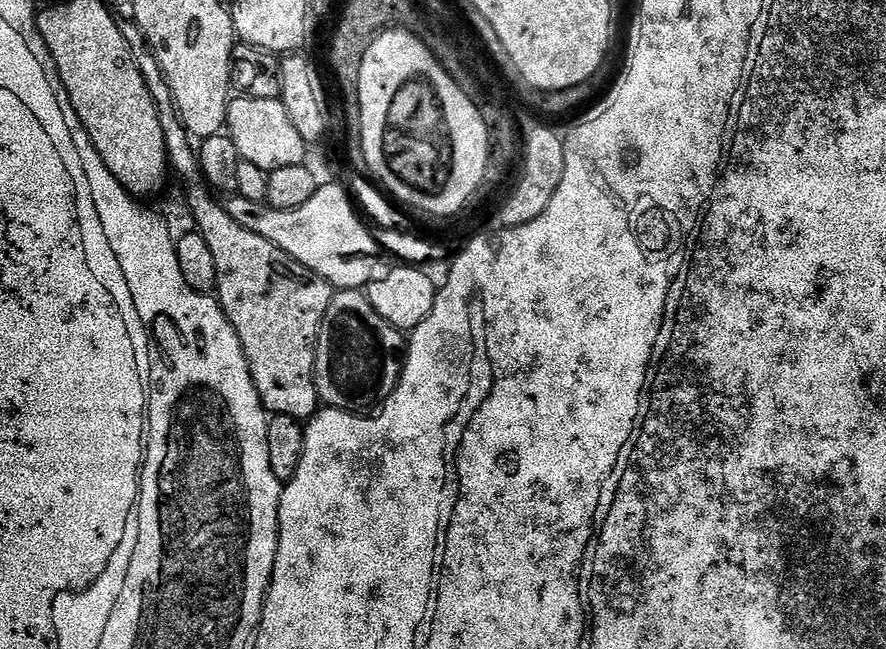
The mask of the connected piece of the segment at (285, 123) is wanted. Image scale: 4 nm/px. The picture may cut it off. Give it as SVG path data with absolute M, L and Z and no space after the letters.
M243 94L229 99L226 132L240 151L241 160L254 162L254 166L258 166L263 172L269 173L282 170L282 166L305 163L304 139L302 134L298 134L294 122L290 122L290 114L286 114L286 106L280 99L267 100Z

